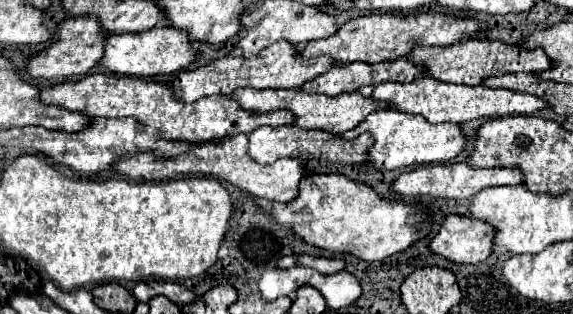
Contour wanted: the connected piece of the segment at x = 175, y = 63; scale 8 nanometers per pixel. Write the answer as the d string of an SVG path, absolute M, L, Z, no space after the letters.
M154 26L146 32L134 34L112 34L104 42L104 56L100 58L98 66L110 70L118 76L138 76L148 78L156 74L174 74L184 70L190 62L198 58L196 50L190 48L190 40L182 30L170 26Z

